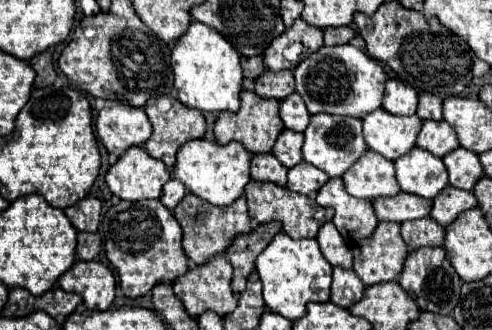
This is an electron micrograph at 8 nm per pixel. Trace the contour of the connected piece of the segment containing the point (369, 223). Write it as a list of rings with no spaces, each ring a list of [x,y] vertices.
[[[330,178],[316,194],[320,206],[334,208],[334,226],[348,242],[368,238],[376,228],[378,220],[370,200],[360,200],[344,190],[342,178]]]

